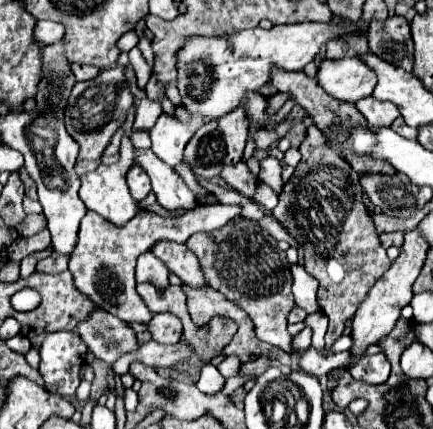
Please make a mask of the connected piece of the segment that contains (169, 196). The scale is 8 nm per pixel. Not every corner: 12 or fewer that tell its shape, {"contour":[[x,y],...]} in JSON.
{"contour":[[134,148],[134,164],[152,180],[158,204],[196,208],[184,180],[152,150]]}

